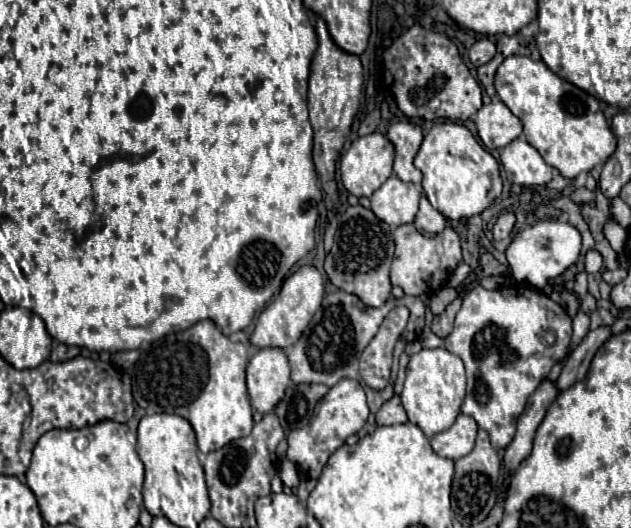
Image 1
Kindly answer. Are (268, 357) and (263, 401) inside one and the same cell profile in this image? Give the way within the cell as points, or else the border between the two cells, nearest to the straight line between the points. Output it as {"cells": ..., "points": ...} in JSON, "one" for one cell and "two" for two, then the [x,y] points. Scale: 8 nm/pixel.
{"cells":"one","points":[[264,379]]}

